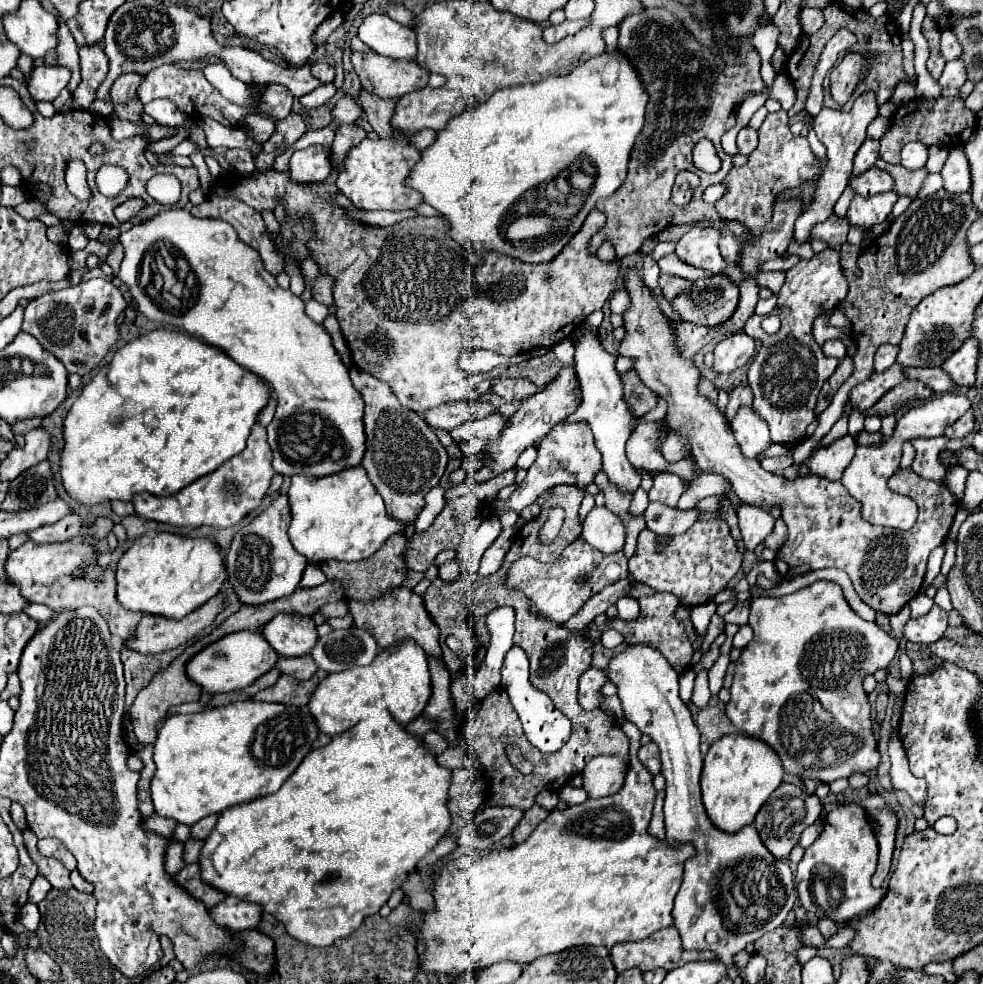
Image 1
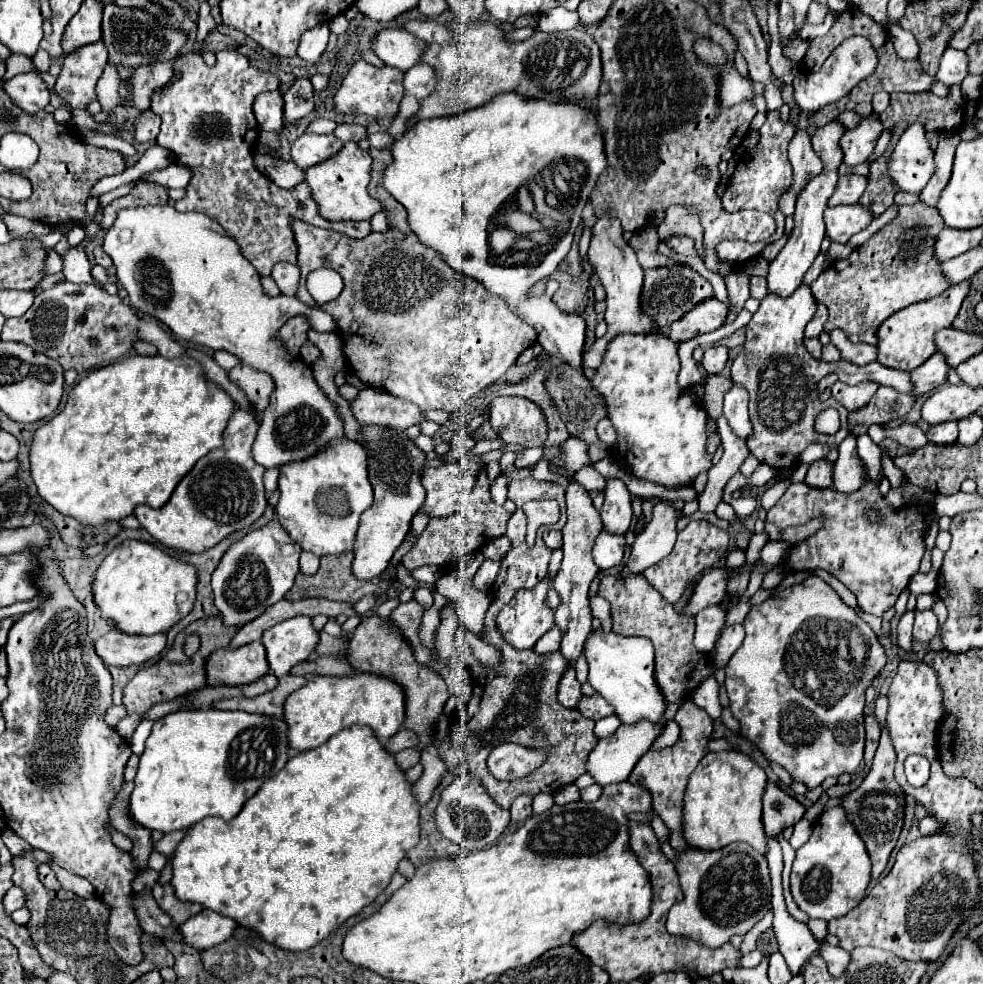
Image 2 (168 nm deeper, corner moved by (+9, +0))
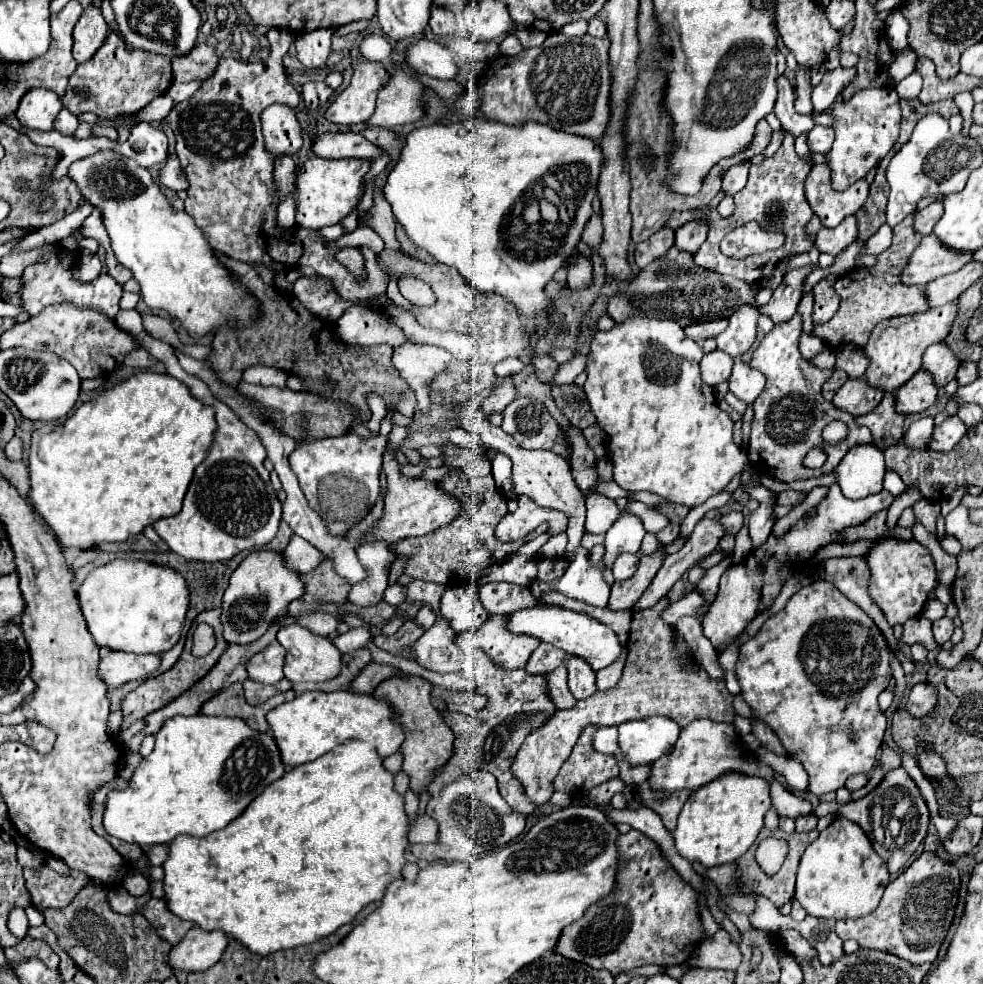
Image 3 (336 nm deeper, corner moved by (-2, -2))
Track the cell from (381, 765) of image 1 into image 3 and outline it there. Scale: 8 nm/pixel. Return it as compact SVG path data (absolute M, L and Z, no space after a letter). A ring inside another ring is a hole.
M348 740L344 744L338 744L334 750L326 752L322 758L316 758L314 762L302 764L286 772L278 782L266 786L266 790L250 802L250 806L234 820L230 826L222 830L214 830L206 838L194 838L188 834L182 834L170 842L170 854L166 862L162 864L164 868L164 898L168 910L174 912L174 916L192 922L194 926L200 926L206 932L220 930L228 938L234 938L242 946L246 946L254 954L272 954L278 950L294 948L300 944L310 944L320 940L322 936L332 934L344 924L350 924L354 916L366 908L370 902L378 902L386 890L386 886L402 878L402 868L406 864L404 850L408 848L408 822L404 814L404 798L394 790L394 776L384 770L382 760L378 758L376 750L360 740Z

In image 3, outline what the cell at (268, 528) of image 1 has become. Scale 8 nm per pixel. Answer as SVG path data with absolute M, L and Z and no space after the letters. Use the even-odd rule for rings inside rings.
M252 552L230 576L230 586L226 588L222 602L222 626L224 640L228 644L250 644L258 640L270 626L272 618L286 614L292 600L300 598L304 584L300 574L286 568L282 554L278 552Z

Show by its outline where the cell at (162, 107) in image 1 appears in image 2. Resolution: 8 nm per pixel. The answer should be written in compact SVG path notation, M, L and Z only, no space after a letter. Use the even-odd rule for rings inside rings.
M153 110L141 112L135 122L135 142L153 142L159 134L159 126L159 114L155 114Z

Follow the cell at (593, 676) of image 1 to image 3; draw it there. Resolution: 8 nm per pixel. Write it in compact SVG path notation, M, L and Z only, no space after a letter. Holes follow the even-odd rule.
M558 666L550 674L546 674L546 682L550 690L550 700L554 702L556 710L566 710L576 704L576 698L570 694L566 684L566 666Z

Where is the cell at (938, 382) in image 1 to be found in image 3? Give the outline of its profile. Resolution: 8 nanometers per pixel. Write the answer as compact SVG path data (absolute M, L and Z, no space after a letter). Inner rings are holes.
M796 314L792 320L776 324L770 334L760 342L754 350L750 366L760 370L766 376L766 388L760 394L758 402L754 402L754 422L752 434L748 442L748 460L758 468L760 474L778 478L782 482L794 482L800 478L814 478L828 474L838 466L838 462L846 456L846 452L856 444L872 444L872 434L864 426L852 422L848 414L836 408L818 408L818 396L826 378L830 378L832 370L820 370L806 362L798 352L798 338L802 334L802 316ZM840 420L848 426L848 436L830 446L822 440L822 430L826 424ZM812 448L824 448L828 460L818 470L808 470L802 466L802 458Z

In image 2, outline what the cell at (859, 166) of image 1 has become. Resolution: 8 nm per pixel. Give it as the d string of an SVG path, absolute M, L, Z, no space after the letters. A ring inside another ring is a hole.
M871 114L869 118L861 118L859 126L853 130L847 130L843 140L841 140L841 148L843 148L843 162L847 166L857 166L861 162L865 162L873 150L875 150L875 142L881 134L883 126L877 118L877 114Z

